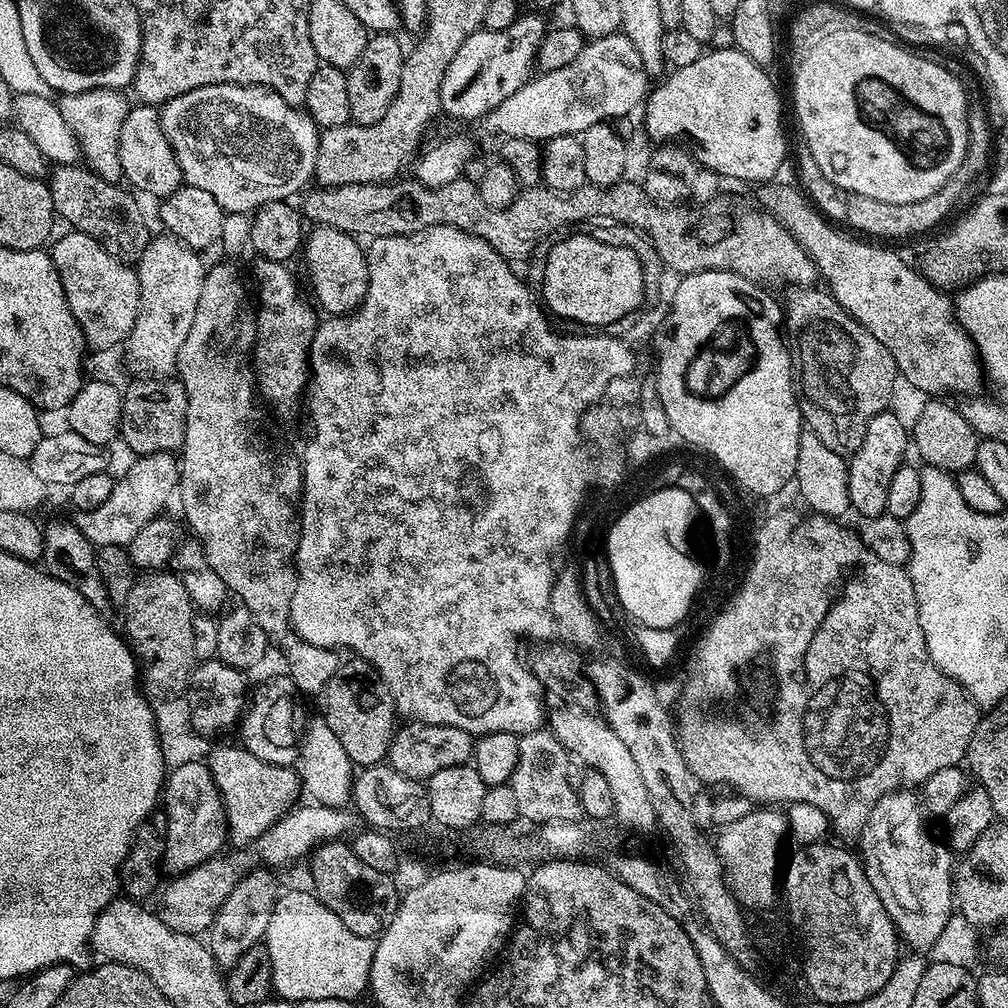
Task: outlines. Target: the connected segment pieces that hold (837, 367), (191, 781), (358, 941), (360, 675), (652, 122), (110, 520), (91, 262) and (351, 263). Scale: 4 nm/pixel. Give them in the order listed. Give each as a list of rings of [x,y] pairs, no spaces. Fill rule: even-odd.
[[[792,286],[786,300],[786,343],[792,358],[796,401],[800,407],[800,415],[807,431],[818,434],[825,446],[830,446],[834,454],[851,458],[862,446],[862,438],[866,438],[866,426],[870,418],[880,412],[889,411],[892,391],[896,388],[898,373],[894,358],[890,358],[890,350],[874,338],[839,304],[827,290],[816,286]]]
[[[196,760],[167,773],[162,789],[162,811],[168,822],[162,868],[169,877],[180,876],[194,866],[211,860],[228,840],[224,804],[207,763]]]
[[[306,890],[281,893],[271,912],[264,949],[271,962],[273,993],[279,999],[290,1001],[312,1001],[322,998],[359,999],[359,995],[363,991],[365,993],[368,988],[369,970],[373,964],[376,940],[373,937],[354,934],[313,891]]]
[[[345,659],[341,663],[334,678],[330,678],[323,690],[325,710],[322,715],[330,730],[334,730],[338,742],[342,742],[342,750],[346,750],[353,765],[365,769],[381,763],[387,757],[398,724],[398,713],[380,671],[365,660],[348,659],[352,660]]]
[[[734,46],[728,48],[717,48],[715,50],[709,50],[710,52],[700,54],[696,62],[691,63],[688,66],[682,66],[681,68],[673,67],[671,71],[667,73],[659,81],[660,84],[656,89],[653,87],[651,91],[647,93],[646,103],[643,105],[644,117],[642,117],[642,123],[645,130],[648,132],[648,137],[652,142],[675,142],[677,145],[683,146],[691,153],[693,160],[700,168],[708,168],[710,171],[714,171],[721,178],[727,178],[727,176],[733,176],[736,180],[760,180],[759,182],[768,182],[773,179],[772,176],[780,167],[784,164],[784,155],[789,155],[790,144],[784,141],[784,128],[780,125],[780,96],[776,93],[776,88],[772,85],[772,80],[767,76],[765,69],[761,65],[754,63],[746,54],[742,54]]]
[[[155,452],[149,456],[133,459],[128,473],[116,480],[114,490],[102,506],[75,517],[74,523],[86,534],[96,548],[127,545],[150,521],[165,511],[168,499],[173,499],[178,488],[178,460],[171,452]]]
[[[68,230],[65,236],[59,236],[51,245],[50,255],[60,275],[66,302],[84,335],[85,345],[100,351],[125,343],[130,330],[134,330],[140,309],[140,283],[135,267],[114,258],[101,244],[94,242],[90,234]]]
[[[316,226],[307,233],[302,257],[304,256],[305,262],[308,263],[308,280],[316,294],[315,303],[321,309],[324,307],[328,316],[346,316],[356,311],[366,298],[368,257],[360,244],[357,237],[337,228]]]

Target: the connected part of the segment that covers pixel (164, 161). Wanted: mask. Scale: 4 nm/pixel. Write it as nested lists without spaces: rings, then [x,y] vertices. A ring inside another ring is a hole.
[[[138,104],[129,109],[120,129],[118,156],[123,179],[135,191],[163,200],[182,186],[181,167],[161,128],[159,109],[153,105]]]

